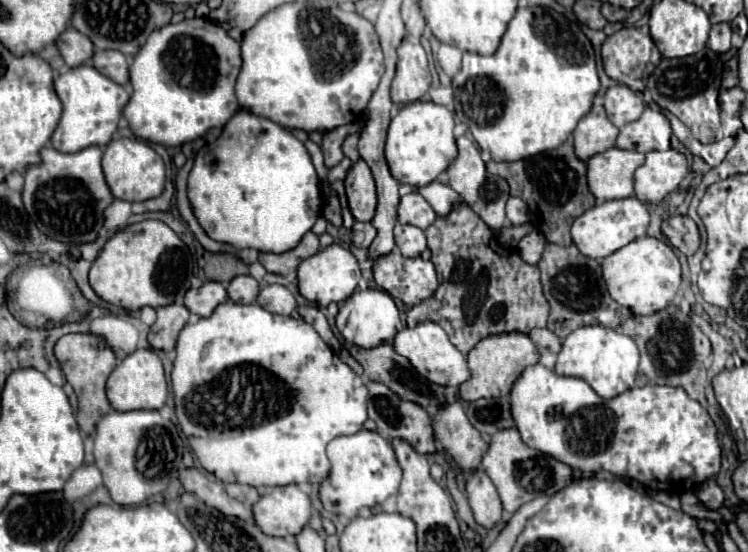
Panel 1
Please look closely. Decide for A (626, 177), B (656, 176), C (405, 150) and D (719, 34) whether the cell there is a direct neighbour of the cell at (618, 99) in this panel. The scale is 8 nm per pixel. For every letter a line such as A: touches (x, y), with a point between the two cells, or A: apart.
A: apart
B: apart
C: apart
D: apart

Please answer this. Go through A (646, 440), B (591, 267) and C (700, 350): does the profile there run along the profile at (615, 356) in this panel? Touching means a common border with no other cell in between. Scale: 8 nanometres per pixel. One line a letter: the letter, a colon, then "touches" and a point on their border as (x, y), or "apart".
A: touches (591, 386)
B: touches (589, 324)
C: touches (636, 347)

